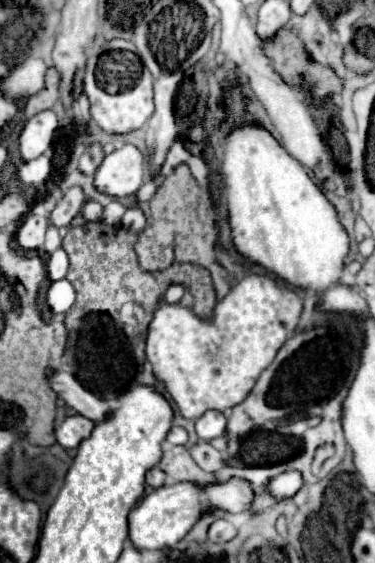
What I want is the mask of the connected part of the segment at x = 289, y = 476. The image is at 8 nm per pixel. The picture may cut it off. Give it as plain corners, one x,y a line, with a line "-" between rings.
283,471
277,477
269,479
265,489
271,497
283,501
283,499
291,499
299,493
299,489
303,487
303,477
299,471

